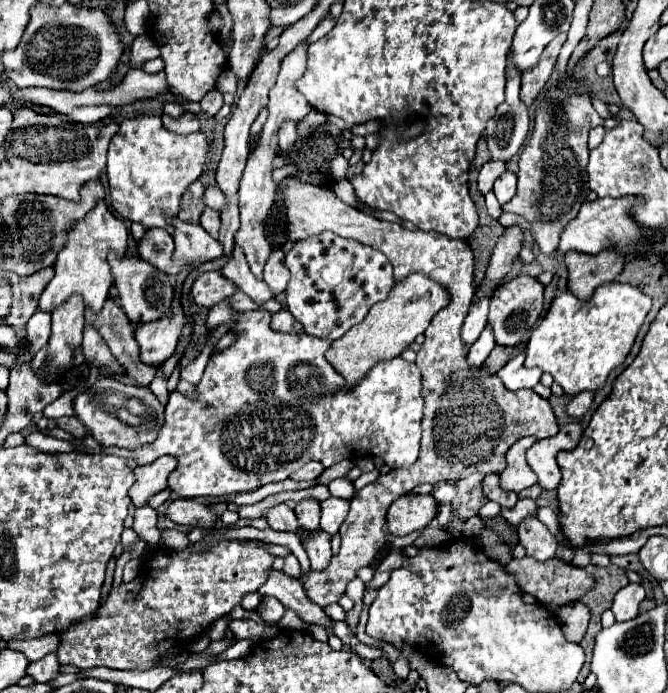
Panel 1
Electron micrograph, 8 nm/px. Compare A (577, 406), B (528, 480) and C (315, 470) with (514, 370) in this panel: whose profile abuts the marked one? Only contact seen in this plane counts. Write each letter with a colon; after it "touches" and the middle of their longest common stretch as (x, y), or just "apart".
A: apart
B: apart
C: apart

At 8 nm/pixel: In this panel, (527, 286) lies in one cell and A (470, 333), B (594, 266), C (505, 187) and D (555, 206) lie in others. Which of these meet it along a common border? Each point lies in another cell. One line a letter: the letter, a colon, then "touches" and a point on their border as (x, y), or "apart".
A: touches (488, 310)
B: apart
C: apart
D: apart

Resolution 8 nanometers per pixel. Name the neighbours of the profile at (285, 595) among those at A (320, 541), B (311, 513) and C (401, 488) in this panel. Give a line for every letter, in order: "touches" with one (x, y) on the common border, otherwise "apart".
A: apart
B: apart
C: touches (308, 596)

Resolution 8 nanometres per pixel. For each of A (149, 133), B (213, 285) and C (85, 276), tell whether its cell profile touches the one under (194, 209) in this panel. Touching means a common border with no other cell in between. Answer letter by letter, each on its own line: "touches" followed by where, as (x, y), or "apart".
A: touches (182, 196)
B: apart
C: apart

